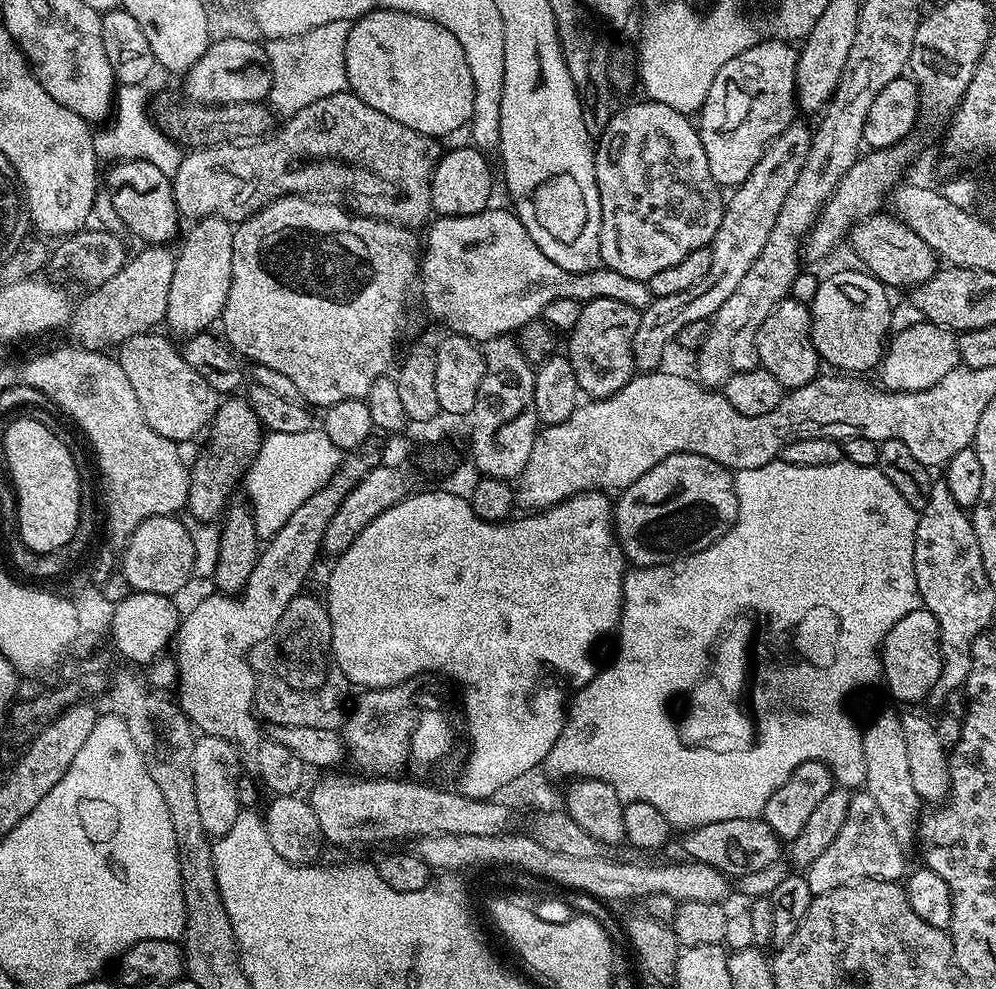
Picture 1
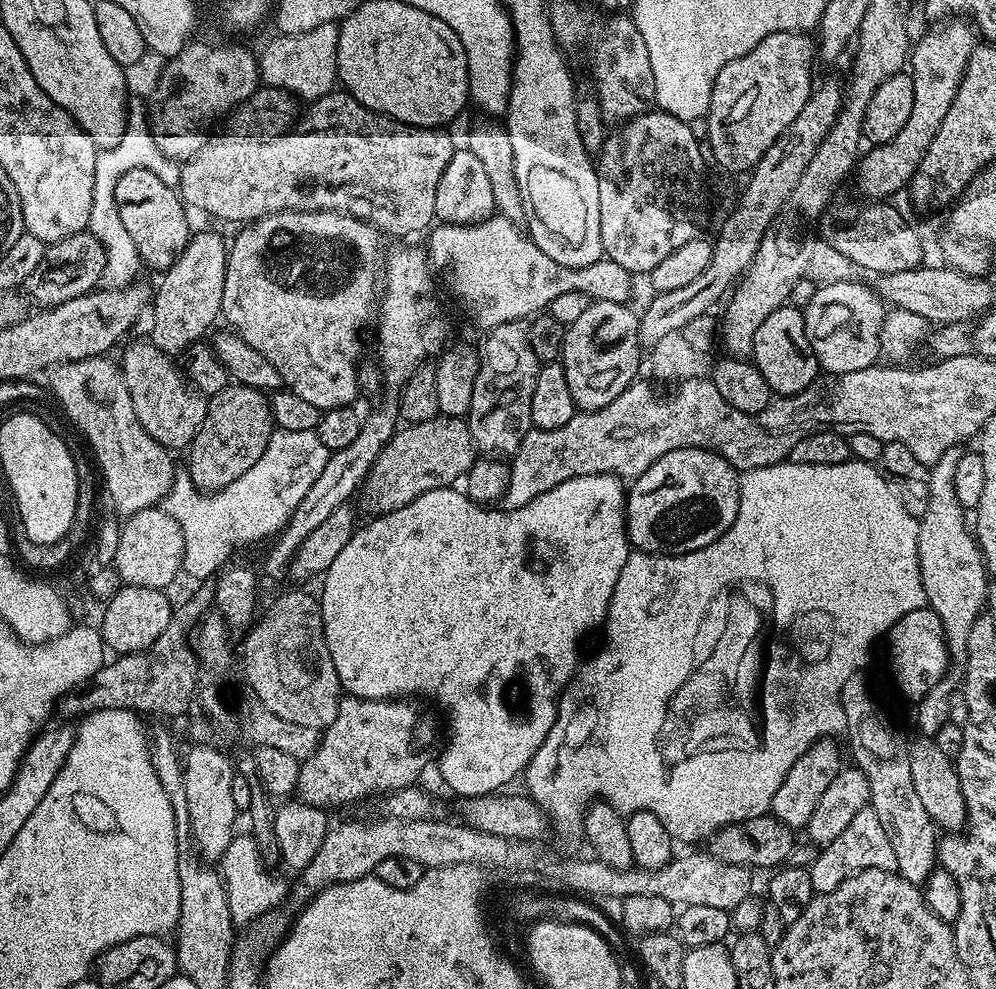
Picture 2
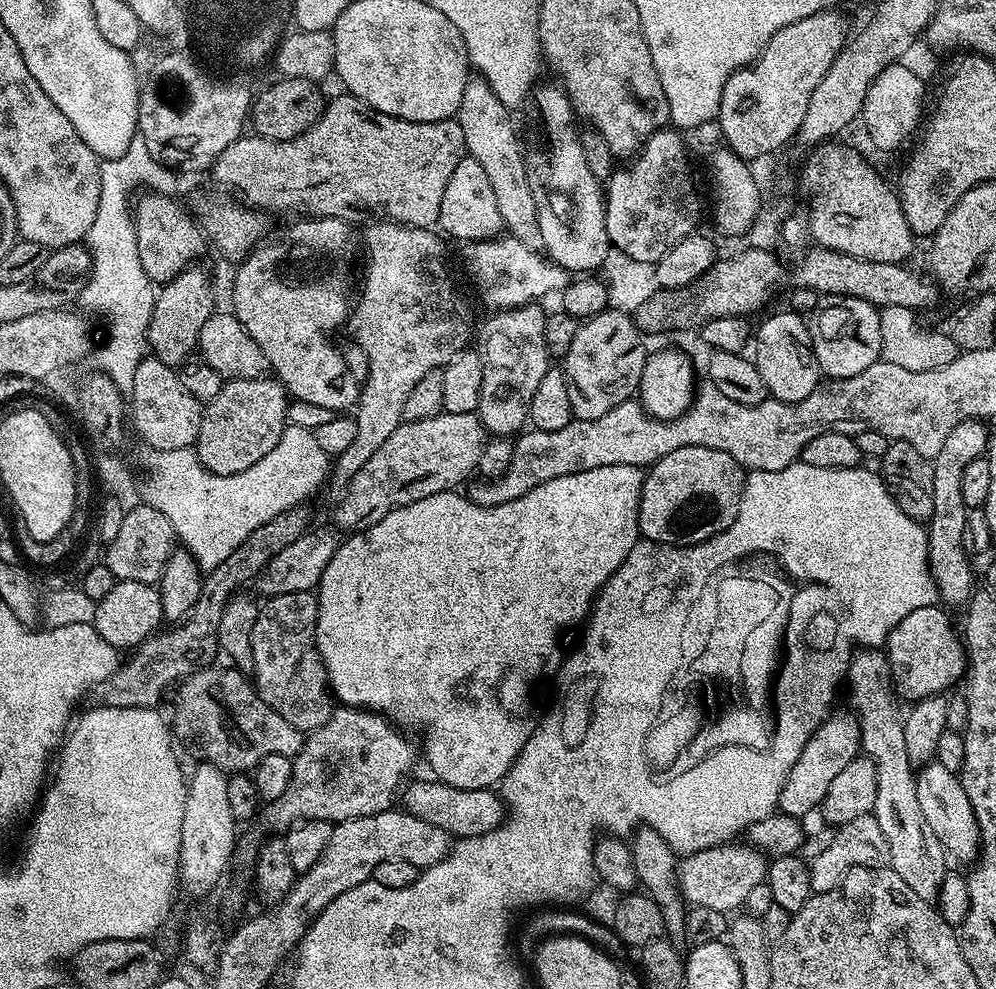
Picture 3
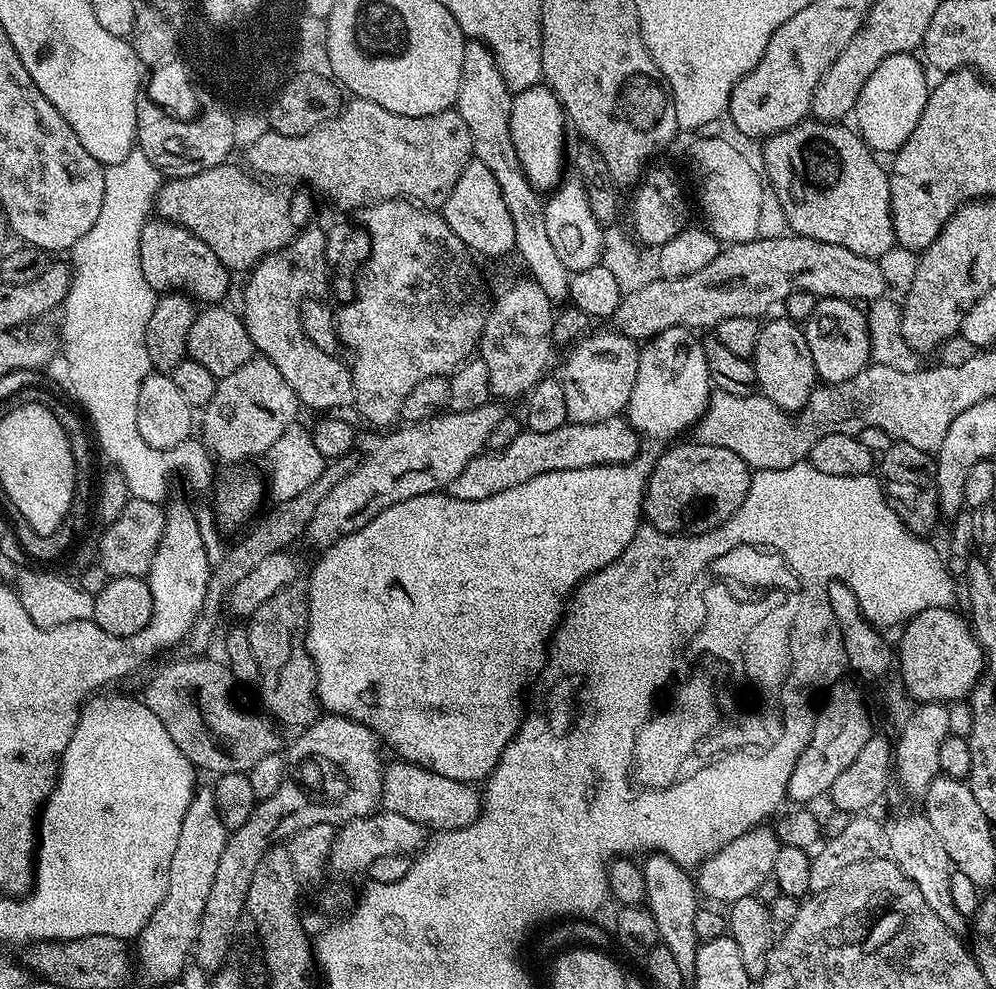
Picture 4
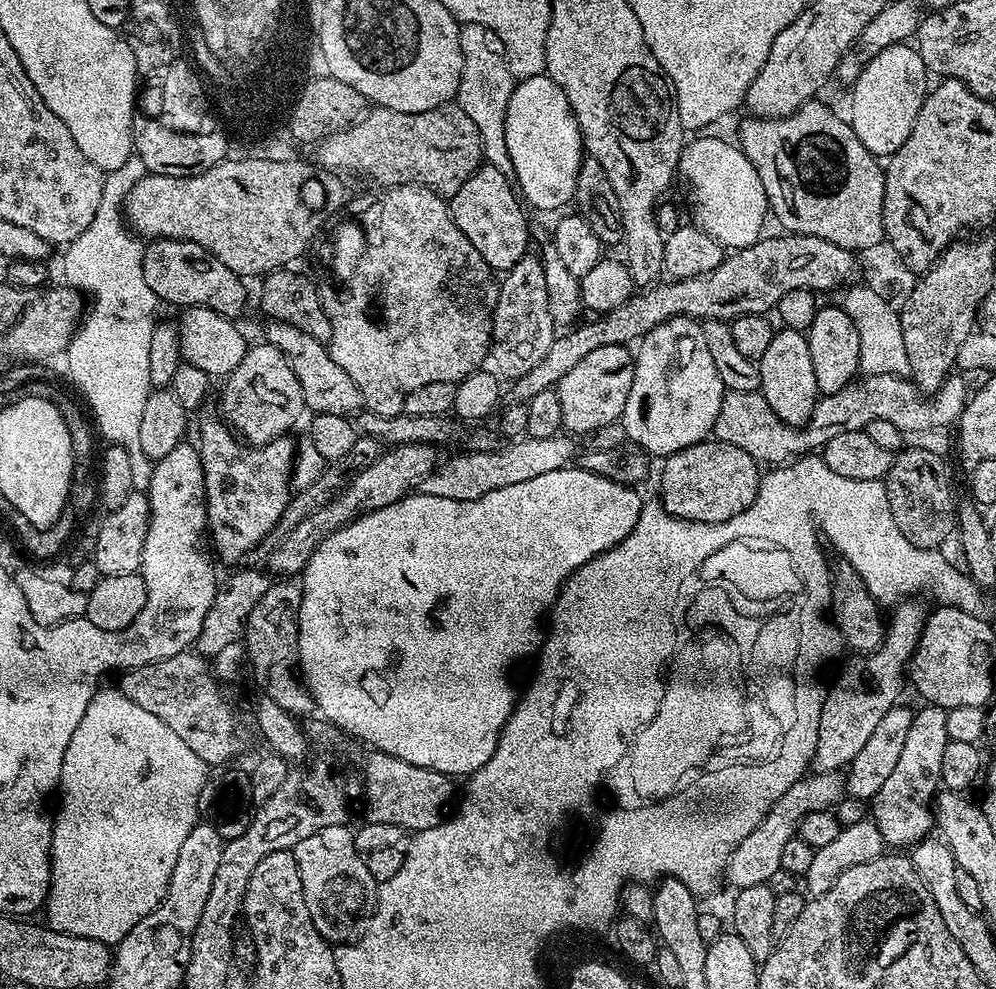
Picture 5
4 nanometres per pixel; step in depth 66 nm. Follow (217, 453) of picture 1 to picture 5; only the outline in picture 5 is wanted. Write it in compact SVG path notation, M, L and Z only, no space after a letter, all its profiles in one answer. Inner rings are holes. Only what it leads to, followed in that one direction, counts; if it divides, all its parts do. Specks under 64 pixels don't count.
M253 343L242 362L223 381L220 408L225 420L247 443L268 444L285 435L306 412L301 382L276 344Z

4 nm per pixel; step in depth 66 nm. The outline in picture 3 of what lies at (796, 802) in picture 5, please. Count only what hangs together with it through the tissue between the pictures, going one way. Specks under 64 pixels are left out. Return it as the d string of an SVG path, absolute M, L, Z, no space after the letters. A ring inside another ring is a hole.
M725 842L701 852L689 852L679 861L680 894L689 905L707 906L709 910L732 914L743 909L750 890L766 880L769 861L764 853L747 843L736 843L740 842Z

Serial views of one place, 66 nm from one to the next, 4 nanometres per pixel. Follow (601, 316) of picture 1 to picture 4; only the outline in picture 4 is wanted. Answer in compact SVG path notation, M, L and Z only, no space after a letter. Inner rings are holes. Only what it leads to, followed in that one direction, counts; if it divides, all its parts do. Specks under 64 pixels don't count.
M615 330L585 335L571 349L568 361L564 364L562 383L566 394L566 410L573 424L593 424L611 416L619 416L630 402L630 390L638 378L640 348L637 341L631 340Z

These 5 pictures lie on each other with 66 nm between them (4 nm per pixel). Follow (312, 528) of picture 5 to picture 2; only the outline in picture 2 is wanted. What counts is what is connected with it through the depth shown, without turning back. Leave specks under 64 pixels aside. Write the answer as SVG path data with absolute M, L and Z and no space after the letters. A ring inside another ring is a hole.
M441 414L434 420L401 427L396 435L390 438L390 442L382 450L382 454L378 454L378 462L374 462L370 474L363 482L364 508L366 511L372 512L368 514L393 512L395 508L401 508L414 502L419 496L430 490L451 488L457 483L455 480L463 481L467 477L470 466L477 458L478 452L474 447L467 419Z

